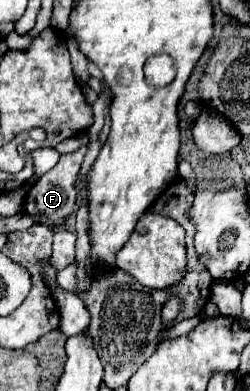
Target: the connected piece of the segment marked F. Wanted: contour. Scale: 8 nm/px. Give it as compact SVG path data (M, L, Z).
M81 146L79 150L75 150L71 154L63 154L59 158L59 162L45 176L41 176L35 182L35 186L31 186L31 190L27 194L27 202L23 204L23 210L31 216L41 218L41 224L47 224L47 226L63 224L65 218L75 208L75 200L77 200L75 182L77 182L77 174L79 174L79 168L81 168L81 162L83 162L85 154L87 154L87 146Z

